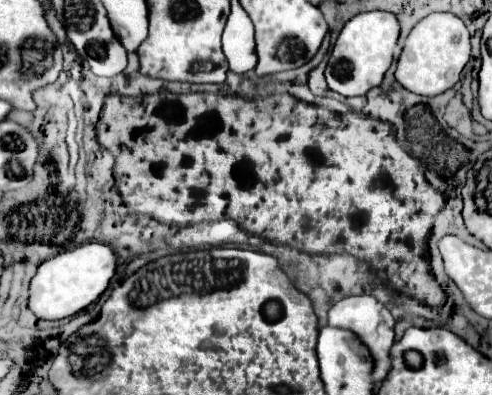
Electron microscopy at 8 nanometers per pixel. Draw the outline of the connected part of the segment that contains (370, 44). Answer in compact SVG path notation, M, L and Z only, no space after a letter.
M368 11L352 17L342 27L334 43L334 49L330 53L330 59L324 71L328 87L344 97L354 97L354 95L366 95L368 89L380 85L384 73L392 63L392 51L398 41L398 33L400 33L400 27L394 13Z

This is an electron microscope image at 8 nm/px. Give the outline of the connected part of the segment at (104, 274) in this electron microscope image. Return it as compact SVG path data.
M82 243L38 265L28 289L28 309L38 319L66 319L94 303L108 287L116 269L116 257L104 243Z

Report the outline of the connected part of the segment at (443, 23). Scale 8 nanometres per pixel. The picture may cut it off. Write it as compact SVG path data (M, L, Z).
M430 13L418 21L406 37L398 57L396 81L412 93L434 97L450 89L460 79L460 71L470 59L470 35L466 25L454 13Z

